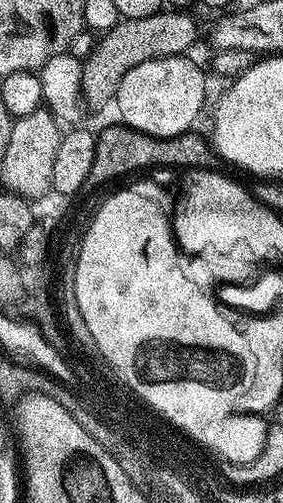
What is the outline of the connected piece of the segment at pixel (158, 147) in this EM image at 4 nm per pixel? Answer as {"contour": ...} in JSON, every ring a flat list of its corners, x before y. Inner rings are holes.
{"contour":[[121,122,110,124,101,133,95,135,96,158,92,158,92,174,88,174,87,185,106,184,109,180,118,180,121,176,130,176,133,172,142,172,145,168,182,168,181,170,213,169,216,153,211,141,206,140,198,130,182,132,179,136,153,136,144,134]]}

